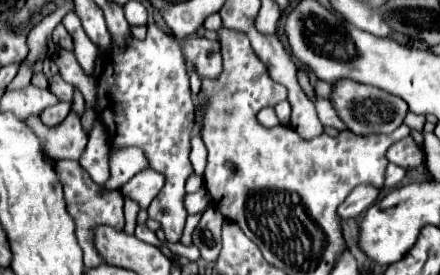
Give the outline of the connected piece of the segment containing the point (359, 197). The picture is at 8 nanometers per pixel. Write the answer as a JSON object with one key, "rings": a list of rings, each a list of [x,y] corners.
{"rings":[[[362,184],[358,188],[354,188],[348,198],[342,202],[342,206],[338,206],[338,216],[342,220],[348,218],[356,218],[358,214],[362,214],[370,204],[376,202],[376,198],[380,196],[380,190],[370,186],[370,184]]]}

